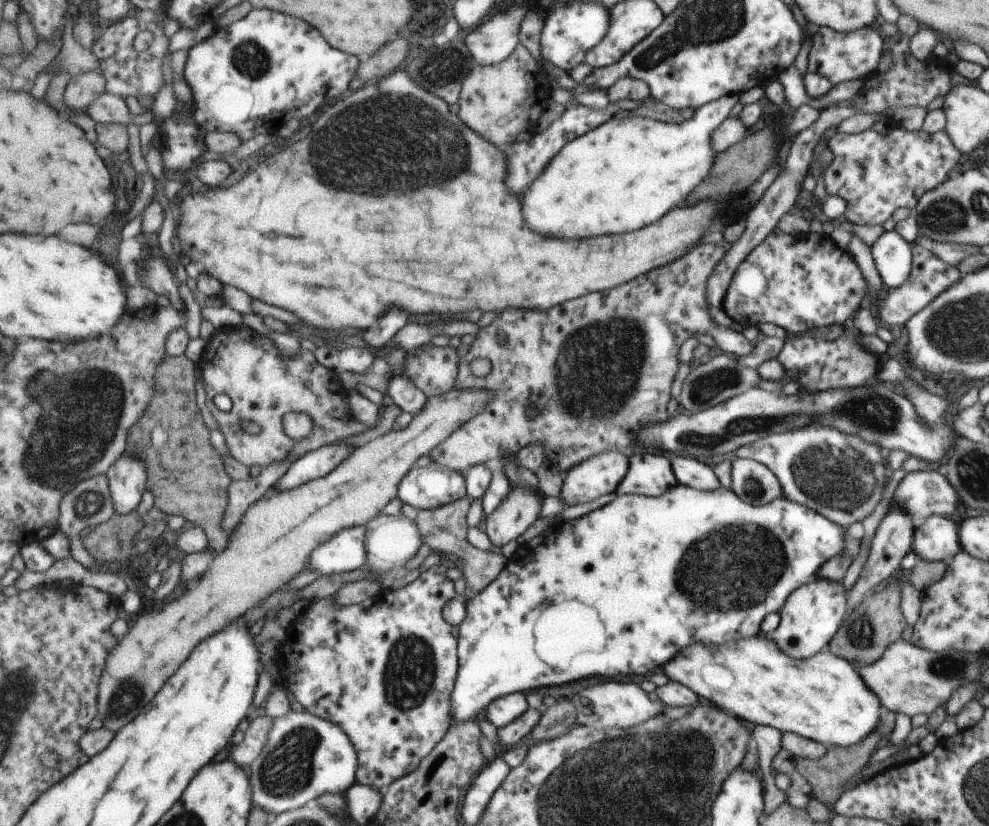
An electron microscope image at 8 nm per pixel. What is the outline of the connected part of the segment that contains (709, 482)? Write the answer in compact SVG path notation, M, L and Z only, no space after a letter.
M670 456L670 459L677 485L691 487L701 492L712 491L720 486L712 468L695 458Z

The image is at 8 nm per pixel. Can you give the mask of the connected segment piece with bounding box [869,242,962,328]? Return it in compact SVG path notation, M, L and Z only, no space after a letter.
M917 242L912 244L911 254L911 268L907 278L896 287L886 288L885 292L876 300L875 306L869 308L878 325L887 328L903 326L907 318L921 310L930 300L933 300L962 275L954 266L939 260L924 244Z

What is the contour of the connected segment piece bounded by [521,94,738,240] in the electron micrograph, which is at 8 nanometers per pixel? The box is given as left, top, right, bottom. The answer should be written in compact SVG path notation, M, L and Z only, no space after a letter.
M726 94L700 106L693 110L689 120L679 126L659 122L663 116L649 116L649 120L631 115L623 118L615 116L614 111L609 122L597 126L597 130L589 130L589 134L582 134L581 138L573 138L573 142L567 142L565 150L561 150L553 158L549 168L545 168L545 174L541 174L535 184L531 184L523 192L521 202L527 224L537 230L537 234L575 240L599 234L633 232L659 220L663 214L679 206L683 202L683 196L687 196L699 184L699 180L705 178L709 168L712 168L715 158L713 150L709 148L709 134L717 128L721 118L727 117L729 110L737 102L737 96L738 94Z

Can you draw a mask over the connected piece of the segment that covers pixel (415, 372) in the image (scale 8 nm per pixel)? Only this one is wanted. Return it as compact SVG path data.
M427 343L406 353L402 366L390 367L385 394L390 392L391 378L404 374L428 398L440 397L456 388L460 374L460 358L453 346Z

